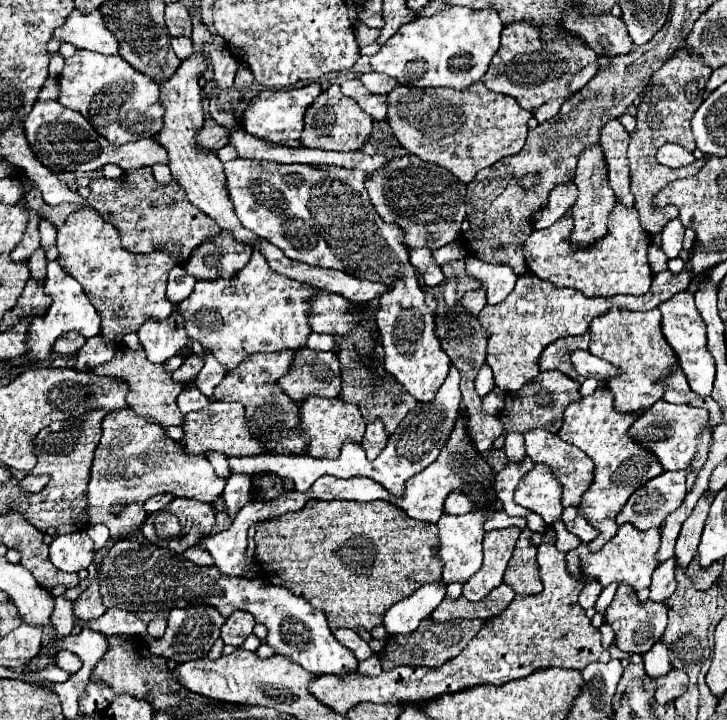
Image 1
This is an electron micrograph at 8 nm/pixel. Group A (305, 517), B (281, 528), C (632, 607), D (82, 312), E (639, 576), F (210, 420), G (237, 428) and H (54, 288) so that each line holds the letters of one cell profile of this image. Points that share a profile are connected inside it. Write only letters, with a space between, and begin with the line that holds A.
A B
C
D H
E
F G

